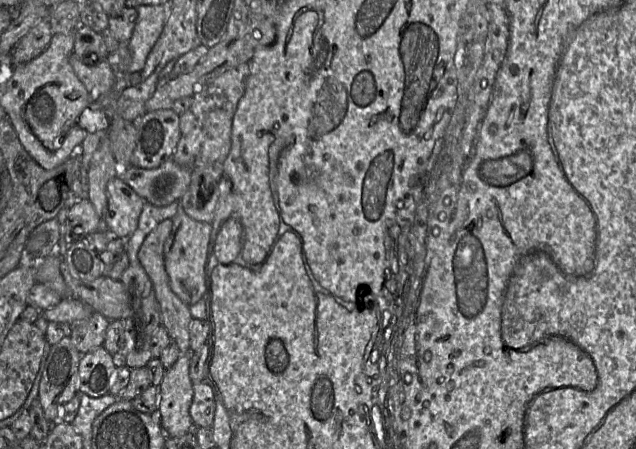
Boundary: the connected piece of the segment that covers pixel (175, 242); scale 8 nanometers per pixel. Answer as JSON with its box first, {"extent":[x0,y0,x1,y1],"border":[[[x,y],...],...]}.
{"extent":[164,207,212,306],"border":[[[180,207],[172,219],[173,227],[164,244],[164,265],[171,290],[185,304],[191,306],[202,299],[206,292],[205,267],[212,224],[190,218]]]}

